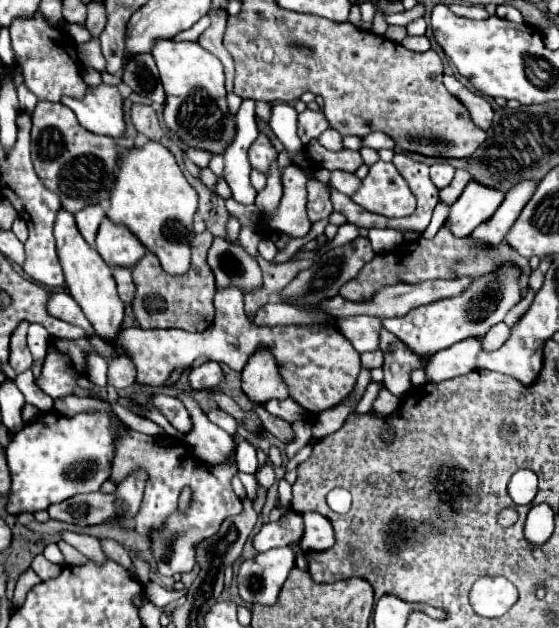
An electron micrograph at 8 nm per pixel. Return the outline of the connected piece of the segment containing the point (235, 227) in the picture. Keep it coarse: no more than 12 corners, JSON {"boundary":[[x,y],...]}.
{"boundary":[[232,214],[226,222],[226,236],[230,244],[238,240],[240,222]]}

